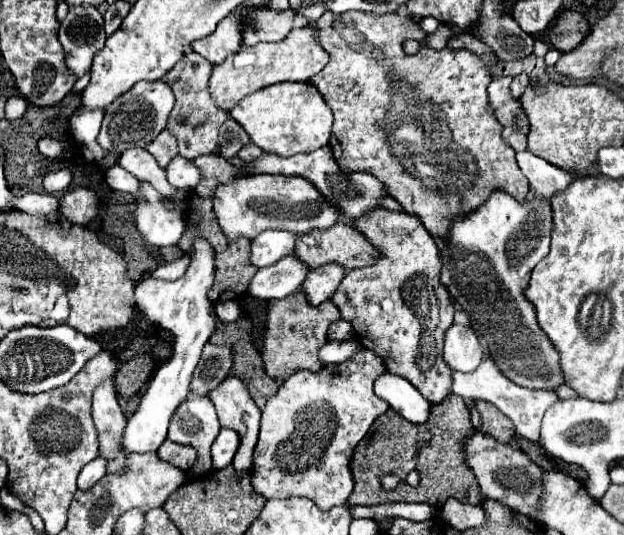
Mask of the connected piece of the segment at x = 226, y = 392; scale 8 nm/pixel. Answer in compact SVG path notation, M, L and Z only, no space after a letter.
M225 379L217 389L207 395L219 415L219 423L225 429L233 429L241 435L241 447L235 455L235 469L249 471L253 463L253 447L259 435L259 407L253 403L245 383L239 379Z

